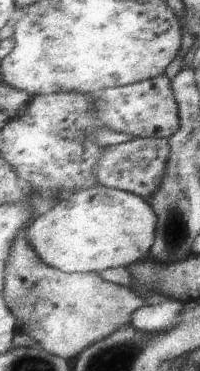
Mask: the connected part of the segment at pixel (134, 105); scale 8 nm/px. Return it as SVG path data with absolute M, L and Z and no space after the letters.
M163 75L126 86L105 88L93 92L93 95L100 111L100 118L109 130L127 133L135 138L169 139L179 129L180 124L171 86L170 79Z

